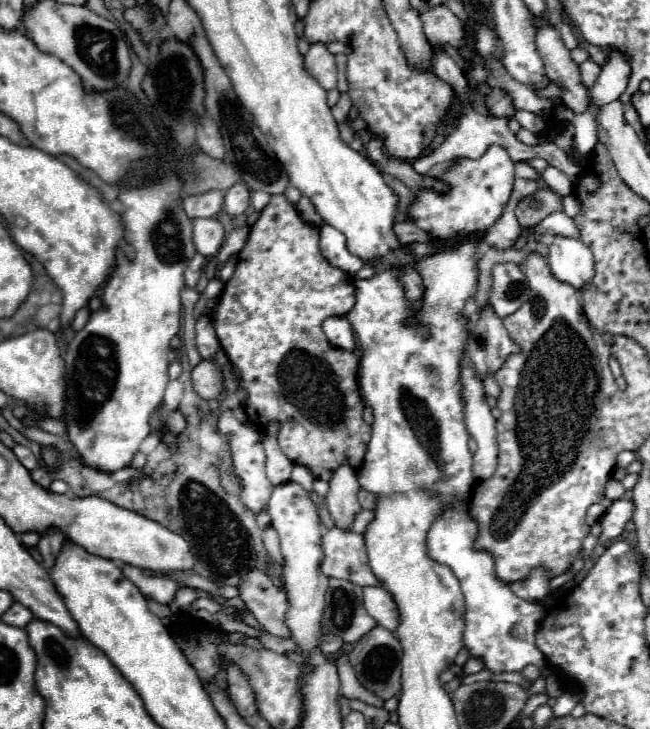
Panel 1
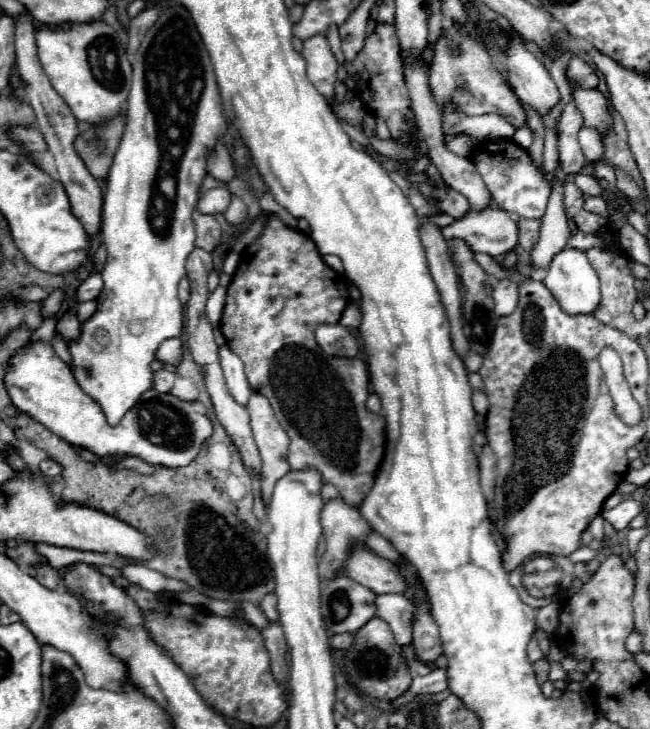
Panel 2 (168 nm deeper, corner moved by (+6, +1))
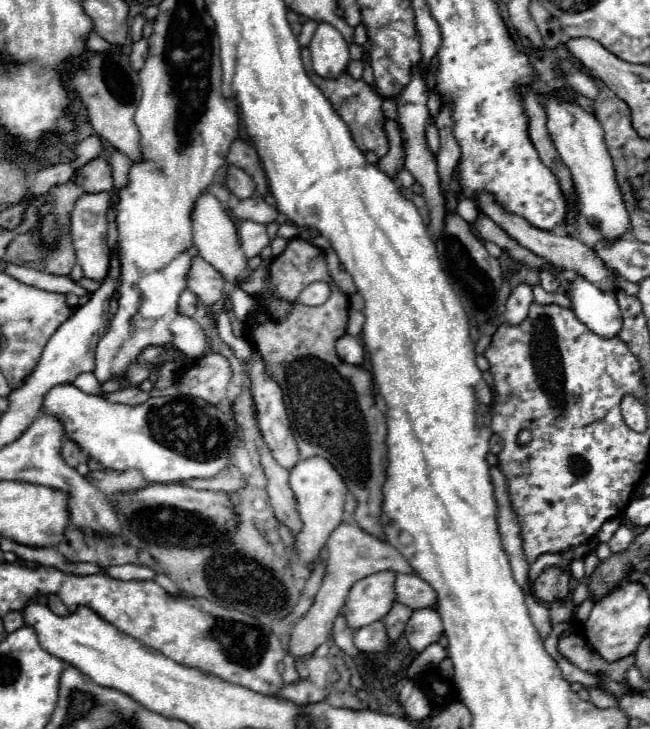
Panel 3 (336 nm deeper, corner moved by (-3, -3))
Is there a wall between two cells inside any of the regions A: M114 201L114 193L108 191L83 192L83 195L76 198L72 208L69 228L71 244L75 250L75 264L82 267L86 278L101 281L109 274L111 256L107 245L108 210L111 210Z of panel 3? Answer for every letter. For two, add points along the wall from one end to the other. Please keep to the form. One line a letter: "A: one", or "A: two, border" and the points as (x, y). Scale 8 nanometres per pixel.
A: one

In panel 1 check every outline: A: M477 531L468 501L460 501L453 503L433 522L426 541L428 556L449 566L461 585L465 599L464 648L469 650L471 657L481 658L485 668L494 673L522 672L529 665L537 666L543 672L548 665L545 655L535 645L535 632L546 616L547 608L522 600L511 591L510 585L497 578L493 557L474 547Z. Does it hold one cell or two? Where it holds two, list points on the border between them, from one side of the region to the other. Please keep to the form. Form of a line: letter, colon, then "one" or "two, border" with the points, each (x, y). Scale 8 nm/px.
A: one

